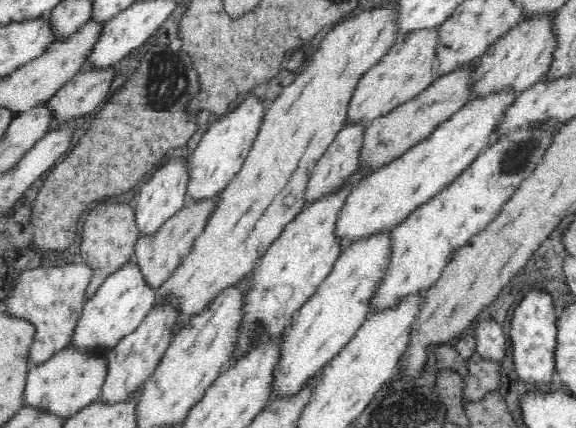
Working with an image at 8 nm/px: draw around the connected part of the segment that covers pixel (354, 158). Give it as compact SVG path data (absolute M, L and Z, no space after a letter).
M355 121L339 131L335 140L315 163L308 179L305 203L334 192L348 176L359 169L366 127L362 121Z

